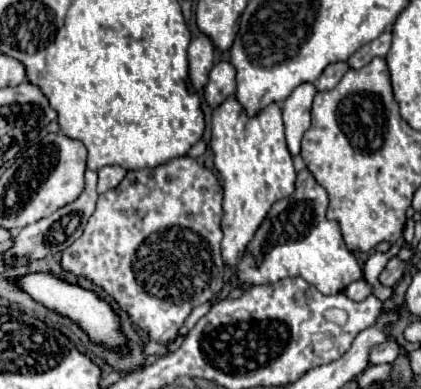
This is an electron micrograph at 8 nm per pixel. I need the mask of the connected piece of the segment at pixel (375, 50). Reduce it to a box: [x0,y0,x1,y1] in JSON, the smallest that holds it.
[347,29,391,69]

